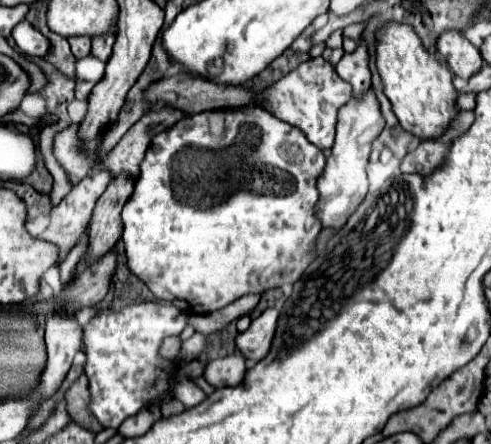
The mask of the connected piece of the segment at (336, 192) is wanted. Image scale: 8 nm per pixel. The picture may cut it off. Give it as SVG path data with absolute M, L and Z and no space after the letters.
M374 89L366 91L362 99L350 99L340 111L338 111L338 125L336 125L336 141L332 147L332 153L326 161L326 171L322 173L318 181L320 201L318 201L318 217L322 221L322 227L334 227L336 231L346 223L350 213L362 203L362 199L368 193L368 177L366 177L366 165L372 141L382 133L386 121L380 113L380 103L376 99Z

